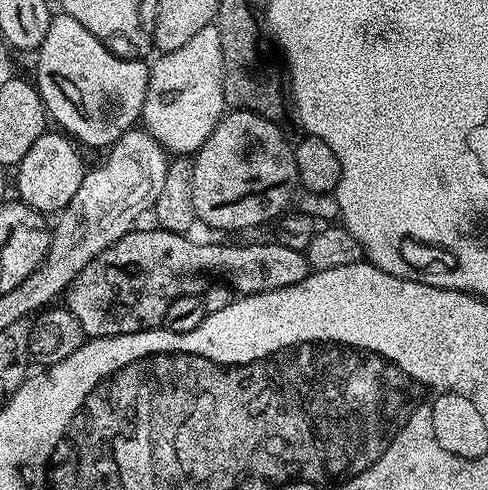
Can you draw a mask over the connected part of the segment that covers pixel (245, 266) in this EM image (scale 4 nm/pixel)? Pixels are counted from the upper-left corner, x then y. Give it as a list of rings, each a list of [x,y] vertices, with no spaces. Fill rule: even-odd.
[[[131,230],[122,240],[118,240],[112,248],[100,253],[94,259],[87,259],[86,264],[76,273],[68,284],[65,293],[65,307],[70,309],[76,322],[87,337],[123,336],[137,332],[149,332],[159,327],[164,318],[164,310],[172,306],[172,302],[181,296],[199,295],[207,287],[206,276],[213,274],[217,268],[230,268],[242,275],[246,283],[245,291],[271,292],[289,284],[305,280],[312,269],[306,260],[305,252],[297,252],[277,242],[271,244],[250,244],[247,248],[234,248],[229,252],[226,248],[214,244],[193,244],[189,235],[153,230],[154,232],[138,232]]]

